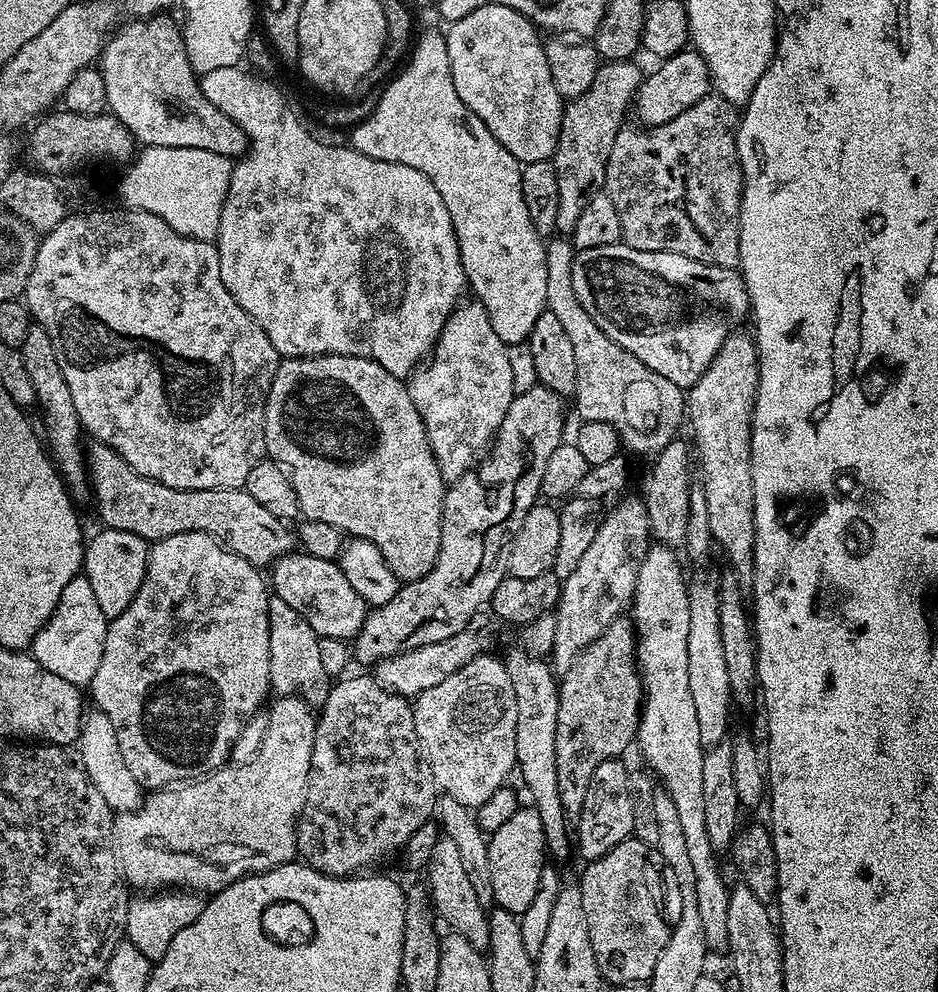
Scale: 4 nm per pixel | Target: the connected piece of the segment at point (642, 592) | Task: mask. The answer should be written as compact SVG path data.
M653 543L649 547L648 553L644 555L644 559L640 562L640 569L638 570L638 578L636 579L636 595L632 598L630 605L630 619L635 625L636 636L636 666L640 671L641 682L644 686L644 702L640 709L640 728L636 732L635 743L640 744L640 752L644 755L644 760L653 768L651 771L658 777L660 775L659 783L662 785L663 791L670 794L670 798L674 798L674 807L678 809L678 819L682 825L682 831L686 837L686 847L690 853L690 862L694 865L694 891L698 894L698 915L702 918L702 930L706 934L706 942L709 949L713 953L724 952L728 947L728 930L726 928L726 910L728 906L728 894L730 891L729 881L724 881L724 876L720 873L720 864L718 861L718 854L714 850L714 846L710 844L710 837L706 834L706 806L702 799L702 762L704 761L704 753L706 751L702 738L698 734L698 718L694 711L694 701L690 695L690 673L688 656L686 654L686 642L690 638L690 602L688 601L688 584L684 580L684 572L680 569L680 564L676 561L677 553L669 548L666 544Z

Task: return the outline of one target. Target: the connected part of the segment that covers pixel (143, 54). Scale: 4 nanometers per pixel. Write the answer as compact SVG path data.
M157 14L129 19L105 39L98 67L102 82L106 82L107 111L120 119L140 146L197 148L229 158L243 156L248 139L202 94L197 69L190 66L186 54L181 25L170 17Z

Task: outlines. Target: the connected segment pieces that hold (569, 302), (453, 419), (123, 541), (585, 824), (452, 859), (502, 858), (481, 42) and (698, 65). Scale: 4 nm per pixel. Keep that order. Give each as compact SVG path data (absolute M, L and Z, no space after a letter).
M556 234L545 243L546 250L546 311L558 317L558 322L564 327L565 333L570 337L570 343L574 350L574 363L578 369L576 375L576 412L580 415L581 421L593 420L594 422L610 422L620 435L621 445L640 456L651 457L660 452L669 442L677 439L680 423L683 425L686 420L686 392L685 389L674 386L670 378L662 378L662 374L654 374L650 366L638 362L630 350L622 350L618 342L614 342L582 310L582 302L574 294L574 278L572 277L572 263L578 249L572 245L571 239Z
M461 303L452 311L430 359L406 380L410 398L426 426L438 470L448 482L466 474L491 445L514 395L507 347L494 334L484 307L471 303Z
M102 528L85 543L82 561L83 575L90 582L98 604L108 619L122 614L141 588L148 561L149 543L129 531Z
M623 759L607 760L594 770L594 778L590 778L590 790L586 790L586 802L582 802L582 810L574 824L574 844L578 849L578 856L584 862L591 862L602 858L618 842L629 839L633 835L634 806L632 793L628 790L630 768L624 765Z
M441 835L434 850L430 850L426 875L428 875L426 891L435 915L441 921L444 919L449 924L447 927L451 931L462 934L462 938L466 938L466 942L470 942L470 946L474 946L474 950L478 950L482 954L487 953L490 946L488 912L486 906L478 902L478 896L474 894L474 885L471 884L470 877L467 876L466 869L462 866L461 858L458 855L458 846L454 846L454 842L448 836Z
M521 806L517 812L510 814L510 819L488 836L488 853L495 907L517 914L524 912L526 906L534 902L534 894L538 894L540 875L546 867L542 818L538 818L535 807Z
M482 2L478 6L478 10L466 14L466 18L458 18L458 22L448 24L446 30L448 32L446 31L444 41L446 42L446 50L450 54L450 74L454 78L454 90L458 90L458 98L462 98L462 102L466 102L466 106L470 106L470 110L474 110L474 114L478 114L478 118L482 118L482 122L486 122L486 130L490 130L490 134L494 134L494 138L498 138L498 142L502 142L502 146L506 146L506 150L510 150L510 154L514 154L516 160L524 164L539 160L551 160L558 146L558 134L562 126L565 101L554 86L554 78L550 78L550 62L546 62L544 40L536 25L522 14L518 14L518 10L510 10L510 6Z
M685 50L659 61L657 68L652 73L641 79L640 87L634 97L634 116L645 128L657 128L682 114L682 110L690 110L699 100L709 95L712 88L712 79L708 73L708 67L699 52Z

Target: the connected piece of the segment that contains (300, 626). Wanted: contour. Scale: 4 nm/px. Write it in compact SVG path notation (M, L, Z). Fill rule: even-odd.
M275 594L268 598L268 617L270 618L270 682L271 691L276 696L301 696L301 698L313 706L319 706L326 702L330 677L326 669L322 667L322 661L318 654L318 642L320 637L287 602L282 602Z

